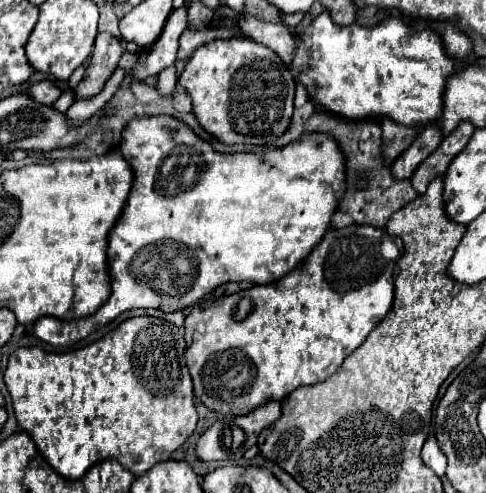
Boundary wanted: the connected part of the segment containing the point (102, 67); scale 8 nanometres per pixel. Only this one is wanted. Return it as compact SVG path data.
M101 32L95 40L93 54L87 62L85 76L75 86L75 100L95 96L105 86L105 80L109 80L109 76L115 72L121 54L123 54L121 42L115 36Z

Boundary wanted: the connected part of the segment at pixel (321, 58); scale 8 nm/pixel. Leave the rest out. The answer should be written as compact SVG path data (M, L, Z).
M323 10L301 34L295 36L295 52L291 60L293 78L305 86L309 102L321 106L323 110L347 118L347 120L365 120L365 118L391 118L403 126L425 126L435 122L441 116L443 108L443 90L447 76L463 68L465 62L447 58L441 38L429 28L413 28L405 20L385 18L377 26L335 24L329 10Z

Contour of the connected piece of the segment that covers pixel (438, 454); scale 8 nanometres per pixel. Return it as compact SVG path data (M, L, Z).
M433 436L427 438L421 456L423 456L423 462L425 462L429 468L433 468L439 476L445 474L445 468L447 468L447 456L445 456L445 452L441 452L441 446L437 444L437 440L435 440Z

